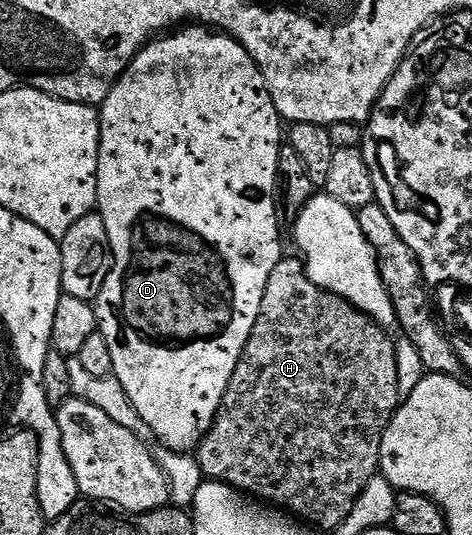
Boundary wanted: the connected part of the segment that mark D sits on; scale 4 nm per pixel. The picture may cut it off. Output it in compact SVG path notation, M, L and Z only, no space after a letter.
M201 23L187 24L143 47L119 75L108 99L102 101L98 122L100 147L96 211L104 219L104 227L108 227L108 243L114 256L112 271L94 305L98 332L104 335L112 354L112 376L118 380L120 387L124 387L143 426L151 429L158 436L159 443L167 445L170 453L190 453L197 450L214 426L224 391L228 391L236 363L240 363L244 347L252 335L252 327L256 327L264 287L268 287L268 275L272 275L276 263L284 256L282 245L278 242L280 230L274 202L278 195L278 156L284 144L284 122L278 116L264 75L252 55L244 51L235 37Z

